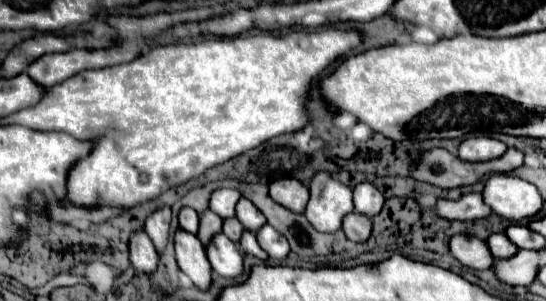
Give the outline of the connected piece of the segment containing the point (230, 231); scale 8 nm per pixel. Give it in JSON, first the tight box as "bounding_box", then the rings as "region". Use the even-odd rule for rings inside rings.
{"bounding_box":[224,219,244,243],"region":[[[226,219],[226,221],[224,221],[224,235],[226,235],[228,239],[232,239],[234,243],[240,241],[242,233],[244,233],[244,227],[242,227],[242,223],[240,223],[238,219]]]}

